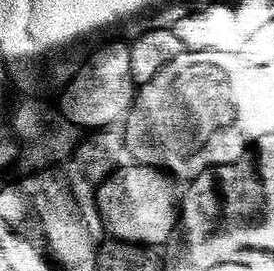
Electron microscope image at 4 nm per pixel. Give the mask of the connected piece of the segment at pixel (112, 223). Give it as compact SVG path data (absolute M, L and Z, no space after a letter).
M128 163L125 169L117 168L108 174L96 191L96 205L107 232L112 233L120 241L136 241L137 246L152 247L160 245L168 236L175 234L178 229L178 189L177 182L165 170L157 169L154 165Z

